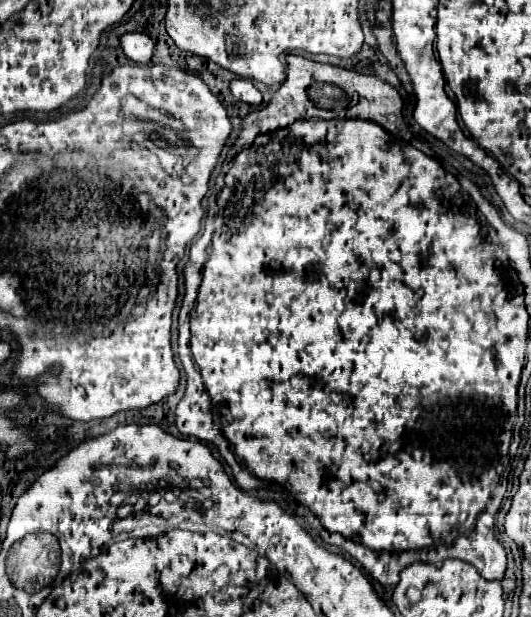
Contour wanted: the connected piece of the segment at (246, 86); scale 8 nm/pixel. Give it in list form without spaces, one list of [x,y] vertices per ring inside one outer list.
[[[237,77],[231,81],[231,93],[237,101],[245,101],[249,105],[259,105],[261,103],[261,93],[255,89],[255,85],[249,81],[249,79],[243,79],[243,77]]]

